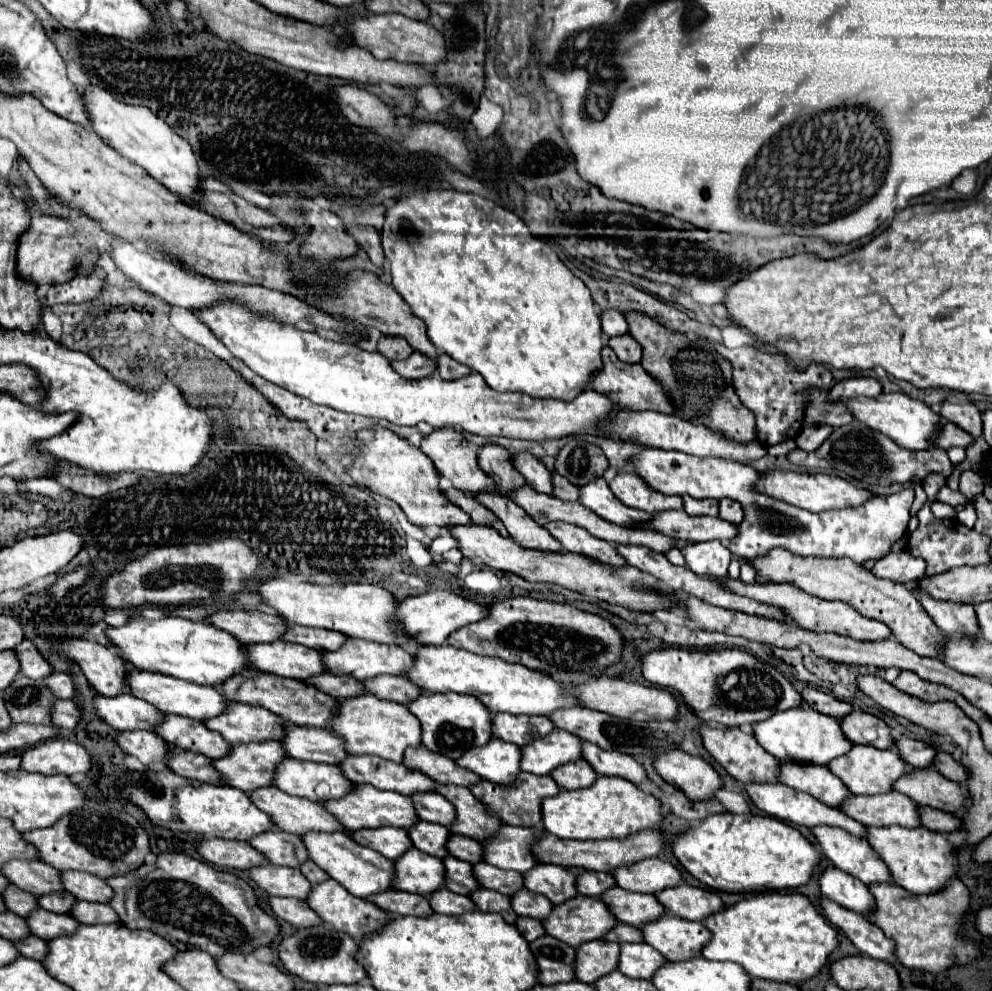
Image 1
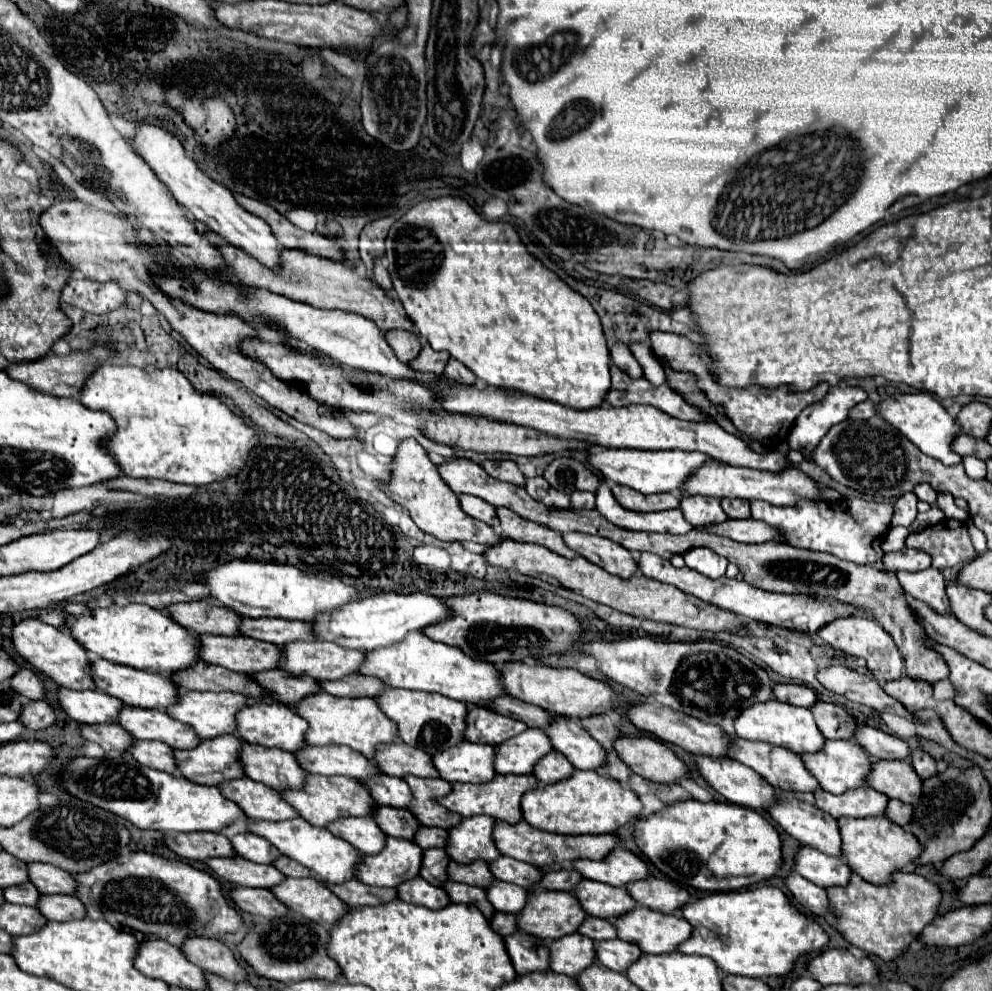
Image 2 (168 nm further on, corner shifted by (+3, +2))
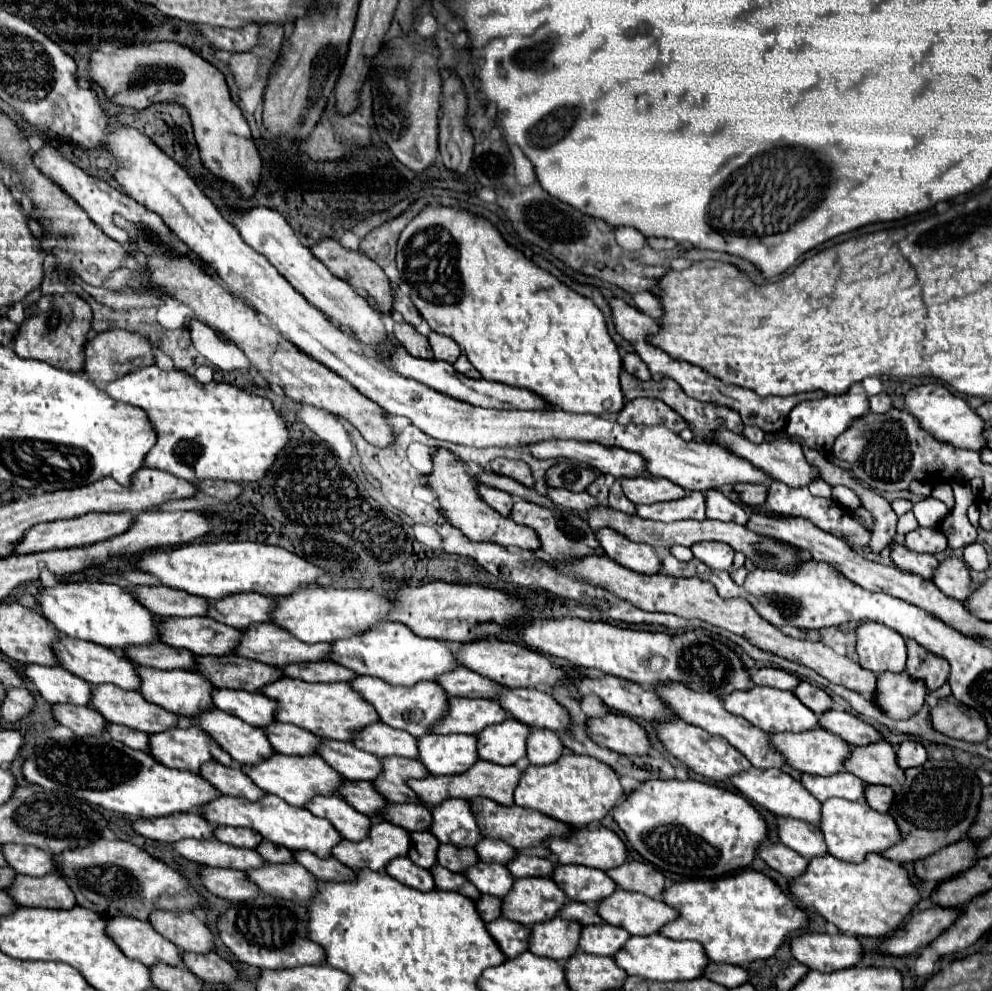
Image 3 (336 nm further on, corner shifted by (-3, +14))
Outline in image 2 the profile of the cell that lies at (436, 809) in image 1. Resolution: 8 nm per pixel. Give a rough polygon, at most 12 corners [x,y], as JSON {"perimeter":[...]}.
{"perimeter":[[399,777],[363,781],[379,805],[409,809],[413,793]]}

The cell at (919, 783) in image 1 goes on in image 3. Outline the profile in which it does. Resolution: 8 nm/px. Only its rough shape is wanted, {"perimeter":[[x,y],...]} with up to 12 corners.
{"perimeter":[[887,741],[853,747],[843,767],[869,785],[903,783]]}

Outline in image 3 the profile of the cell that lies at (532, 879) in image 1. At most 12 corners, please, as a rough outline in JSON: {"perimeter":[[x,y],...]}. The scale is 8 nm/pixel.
{"perimeter":[[483,837],[475,851],[483,863],[505,865],[515,857],[513,847]]}

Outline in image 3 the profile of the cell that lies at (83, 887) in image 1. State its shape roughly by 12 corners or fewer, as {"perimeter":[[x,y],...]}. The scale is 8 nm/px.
{"perimeter":[[1,845],[15,873],[43,877],[55,871],[51,853],[31,845]]}

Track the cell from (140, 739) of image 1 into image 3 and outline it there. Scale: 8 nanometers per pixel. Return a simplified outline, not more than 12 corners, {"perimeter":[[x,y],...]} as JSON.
{"perimeter":[[51,705],[53,719],[75,735],[103,733],[93,707]]}

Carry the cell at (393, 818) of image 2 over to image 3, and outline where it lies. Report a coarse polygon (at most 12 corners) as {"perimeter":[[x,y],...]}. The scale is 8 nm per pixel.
{"perimeter":[[347,781],[337,795],[367,817],[387,801],[369,781]]}

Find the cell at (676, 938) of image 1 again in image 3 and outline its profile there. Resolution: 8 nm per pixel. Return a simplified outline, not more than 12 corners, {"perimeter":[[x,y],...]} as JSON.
{"perimeter":[[621,889],[599,901],[605,923],[653,935],[677,911]]}

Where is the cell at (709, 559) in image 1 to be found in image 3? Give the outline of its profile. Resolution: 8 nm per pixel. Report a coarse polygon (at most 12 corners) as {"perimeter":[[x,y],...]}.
{"perimeter":[[703,541],[693,555],[711,569],[729,569],[735,551],[727,543]]}

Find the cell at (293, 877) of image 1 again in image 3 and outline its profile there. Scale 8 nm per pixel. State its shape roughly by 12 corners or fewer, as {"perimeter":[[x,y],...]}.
{"perimeter":[[183,839],[173,849],[189,861],[245,871],[263,865],[255,849],[217,839]]}

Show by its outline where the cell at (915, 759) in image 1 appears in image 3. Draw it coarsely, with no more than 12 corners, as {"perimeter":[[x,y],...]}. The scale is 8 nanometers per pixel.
{"perimeter":[[837,709],[819,717],[819,727],[849,745],[883,739],[859,717]]}

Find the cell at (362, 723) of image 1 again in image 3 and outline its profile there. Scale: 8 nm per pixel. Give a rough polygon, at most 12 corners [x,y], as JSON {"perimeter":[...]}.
{"perimeter":[[281,677],[259,693],[277,721],[325,739],[379,721],[349,683]]}

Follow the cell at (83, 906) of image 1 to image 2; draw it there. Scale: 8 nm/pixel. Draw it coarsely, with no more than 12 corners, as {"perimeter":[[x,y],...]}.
{"perimeter":[[41,895],[37,909],[49,921],[87,915],[75,895]]}

